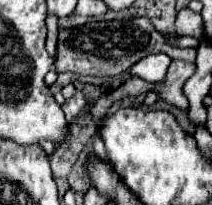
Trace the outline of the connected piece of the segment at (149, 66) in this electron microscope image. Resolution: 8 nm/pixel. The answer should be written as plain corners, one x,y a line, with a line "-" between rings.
156,53
152,57
144,57
144,61
138,61
130,69
130,77
140,77
148,83
162,83
166,79
170,59
164,57
164,53

